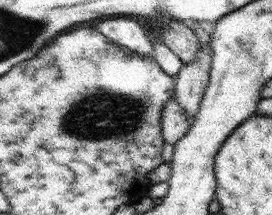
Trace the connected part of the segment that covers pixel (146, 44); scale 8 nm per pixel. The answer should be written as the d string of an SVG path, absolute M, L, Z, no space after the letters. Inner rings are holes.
M110 16L106 20L108 24L96 24L96 30L102 36L112 40L112 44L118 44L120 48L126 48L128 52L152 58L154 44L148 38L148 30L144 30L138 22L122 16Z

